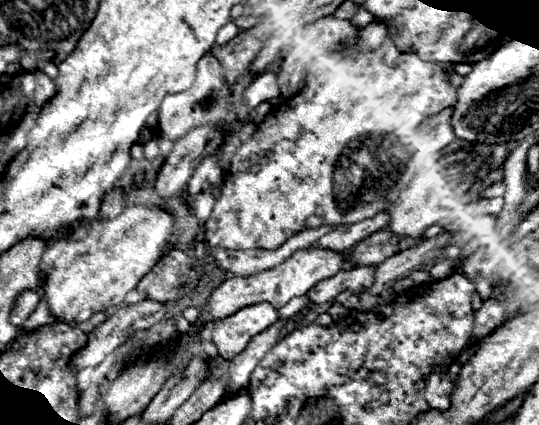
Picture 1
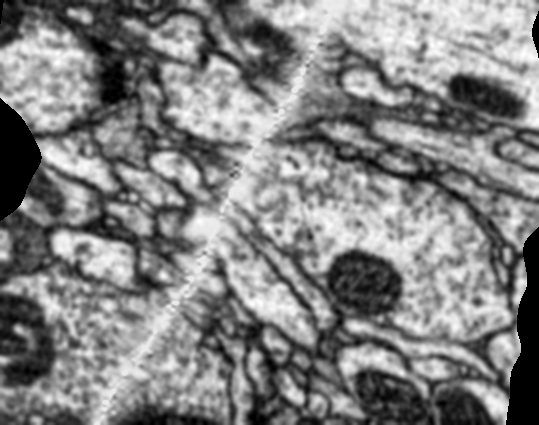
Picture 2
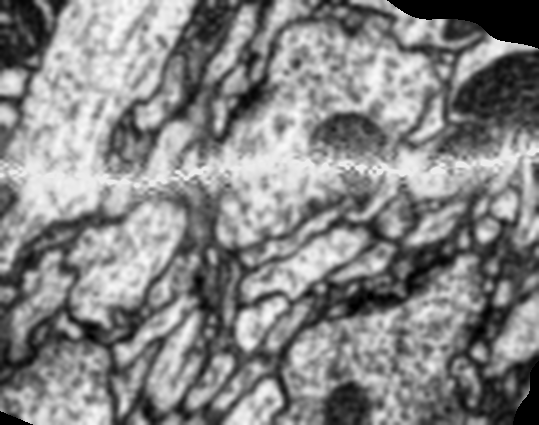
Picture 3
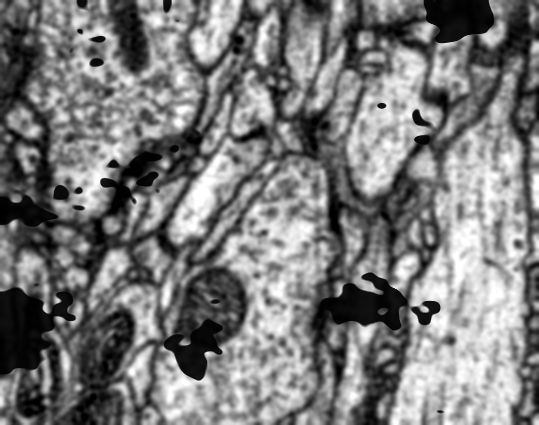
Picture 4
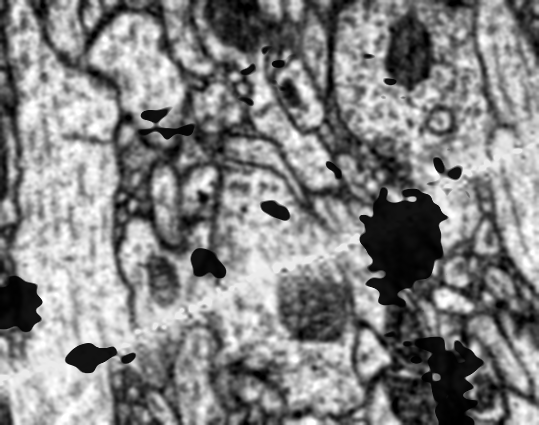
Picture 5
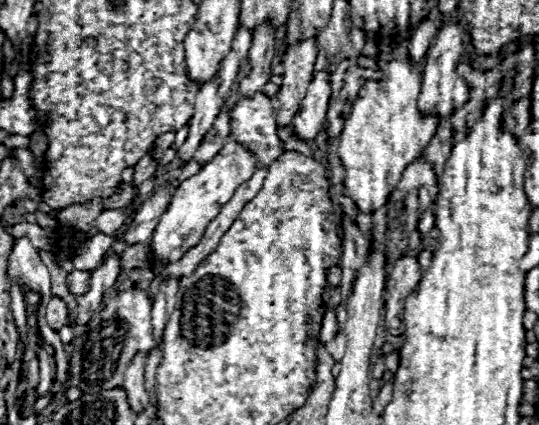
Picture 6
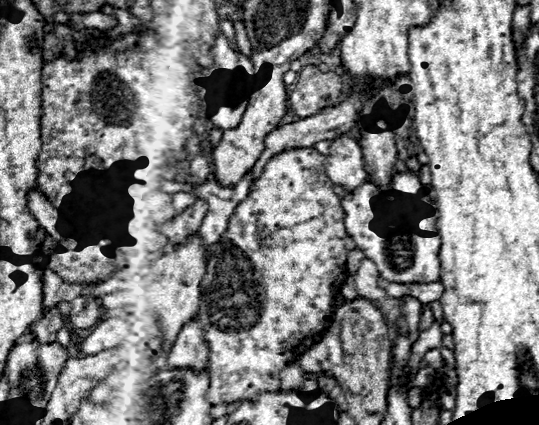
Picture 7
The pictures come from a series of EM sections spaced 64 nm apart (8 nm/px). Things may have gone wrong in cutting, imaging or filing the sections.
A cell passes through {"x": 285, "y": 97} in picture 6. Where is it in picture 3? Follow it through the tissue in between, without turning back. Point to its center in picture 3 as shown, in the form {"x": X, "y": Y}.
{"x": 176, "y": 366}

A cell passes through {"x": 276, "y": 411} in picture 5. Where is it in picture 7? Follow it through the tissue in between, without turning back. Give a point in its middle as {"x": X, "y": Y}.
{"x": 293, "y": 376}

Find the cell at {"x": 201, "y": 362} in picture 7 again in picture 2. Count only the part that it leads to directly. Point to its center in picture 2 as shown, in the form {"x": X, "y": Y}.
{"x": 435, "y": 368}

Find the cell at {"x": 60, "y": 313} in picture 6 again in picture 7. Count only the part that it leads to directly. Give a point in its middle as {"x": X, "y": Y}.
{"x": 107, "y": 337}

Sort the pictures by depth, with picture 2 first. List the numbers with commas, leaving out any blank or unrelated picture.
2, 6, 4, 3, 1, 5, 7

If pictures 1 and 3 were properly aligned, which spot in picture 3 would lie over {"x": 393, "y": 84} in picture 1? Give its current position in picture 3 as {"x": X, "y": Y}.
{"x": 375, "y": 79}

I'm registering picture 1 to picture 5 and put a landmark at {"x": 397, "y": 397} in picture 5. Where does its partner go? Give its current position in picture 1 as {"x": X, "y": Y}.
{"x": 470, "y": 112}

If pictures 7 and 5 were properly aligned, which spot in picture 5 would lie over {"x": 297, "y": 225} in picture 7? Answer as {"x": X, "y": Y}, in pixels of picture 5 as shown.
{"x": 258, "y": 238}

